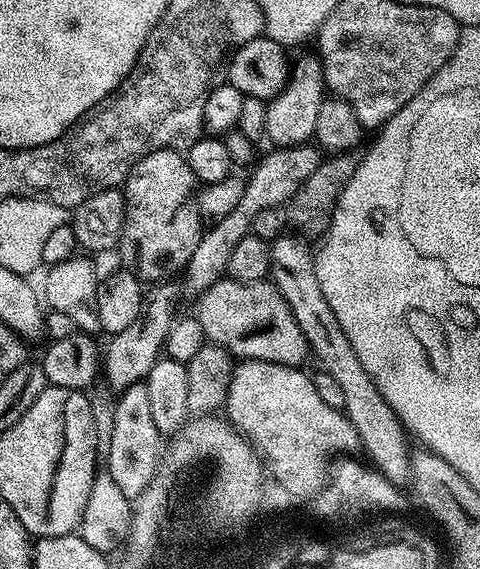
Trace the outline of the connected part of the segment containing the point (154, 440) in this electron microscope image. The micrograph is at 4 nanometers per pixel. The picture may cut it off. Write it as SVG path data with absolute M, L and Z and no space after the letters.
M147 384L131 385L116 398L114 411L114 436L110 439L110 459L106 471L118 483L122 495L136 498L145 491L161 468L160 444L162 438L158 427L154 427L154 415L150 415L150 391Z

